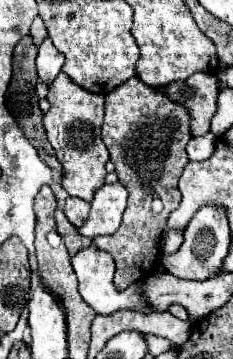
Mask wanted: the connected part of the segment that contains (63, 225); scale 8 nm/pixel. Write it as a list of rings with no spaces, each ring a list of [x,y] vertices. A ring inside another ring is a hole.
[[[62,206],[56,208],[56,226],[58,226],[60,236],[64,238],[64,242],[66,242],[66,246],[68,246],[70,256],[74,256],[76,252],[80,252],[80,250],[84,250],[84,248],[88,248],[88,246],[92,244],[90,238],[82,236],[82,234],[68,222],[68,218],[66,218],[64,212],[62,212]]]

